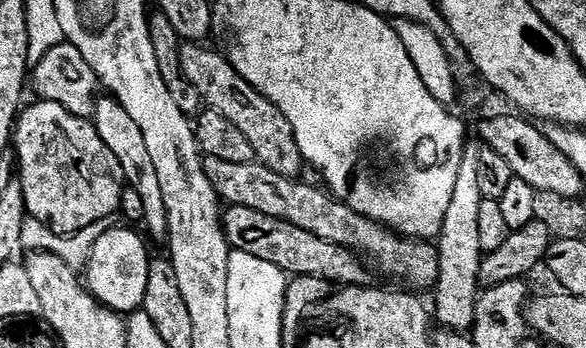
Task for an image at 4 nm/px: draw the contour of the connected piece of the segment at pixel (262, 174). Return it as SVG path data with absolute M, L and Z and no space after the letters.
M208 157L204 161L207 180L211 180L222 203L255 208L255 212L263 212L263 216L275 216L287 224L295 224L295 228L303 228L303 232L311 232L311 236L319 236L319 240L339 244L371 262L373 258L374 267L377 265L385 274L394 274L405 285L402 287L410 291L432 291L436 287L437 248L432 241L414 240L396 234L389 227L347 208L347 204L334 198L320 185L308 186L297 178L279 176L279 172L271 172L271 168L258 161L235 164Z

